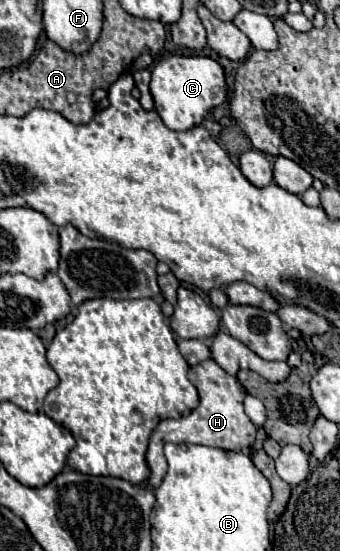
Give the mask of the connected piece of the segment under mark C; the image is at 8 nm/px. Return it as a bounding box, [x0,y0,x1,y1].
[151,56,227,130]

